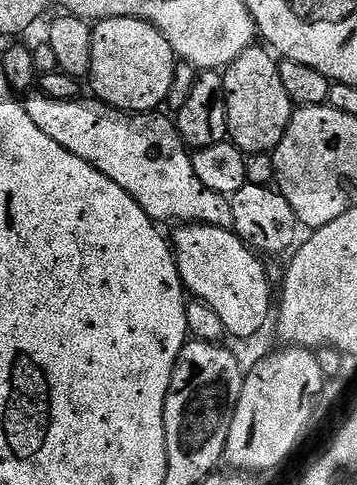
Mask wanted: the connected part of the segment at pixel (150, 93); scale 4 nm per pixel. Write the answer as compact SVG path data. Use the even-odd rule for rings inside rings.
M132 17L100 19L88 39L88 81L93 98L118 111L154 113L167 102L174 80L176 56L168 41L153 25Z

